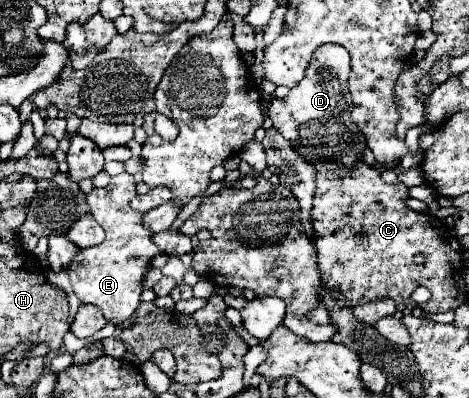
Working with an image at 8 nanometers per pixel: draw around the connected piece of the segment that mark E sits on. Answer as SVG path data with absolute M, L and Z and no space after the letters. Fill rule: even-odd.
M121 173L111 179L103 189L93 189L87 195L93 219L103 227L105 241L99 247L83 249L77 253L75 263L69 267L69 279L73 293L81 303L97 305L109 323L123 323L133 315L141 303L143 277L149 269L149 263L159 255L159 247L151 243L151 233L141 223L141 213L129 207L129 201L135 197L135 179L129 173Z

